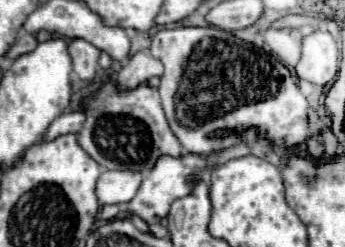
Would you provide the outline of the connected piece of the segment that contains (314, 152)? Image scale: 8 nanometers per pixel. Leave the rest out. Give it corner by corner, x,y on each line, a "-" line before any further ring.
322,134
310,136
306,152
308,152
312,158
322,158
322,152
324,152
324,140
322,140

